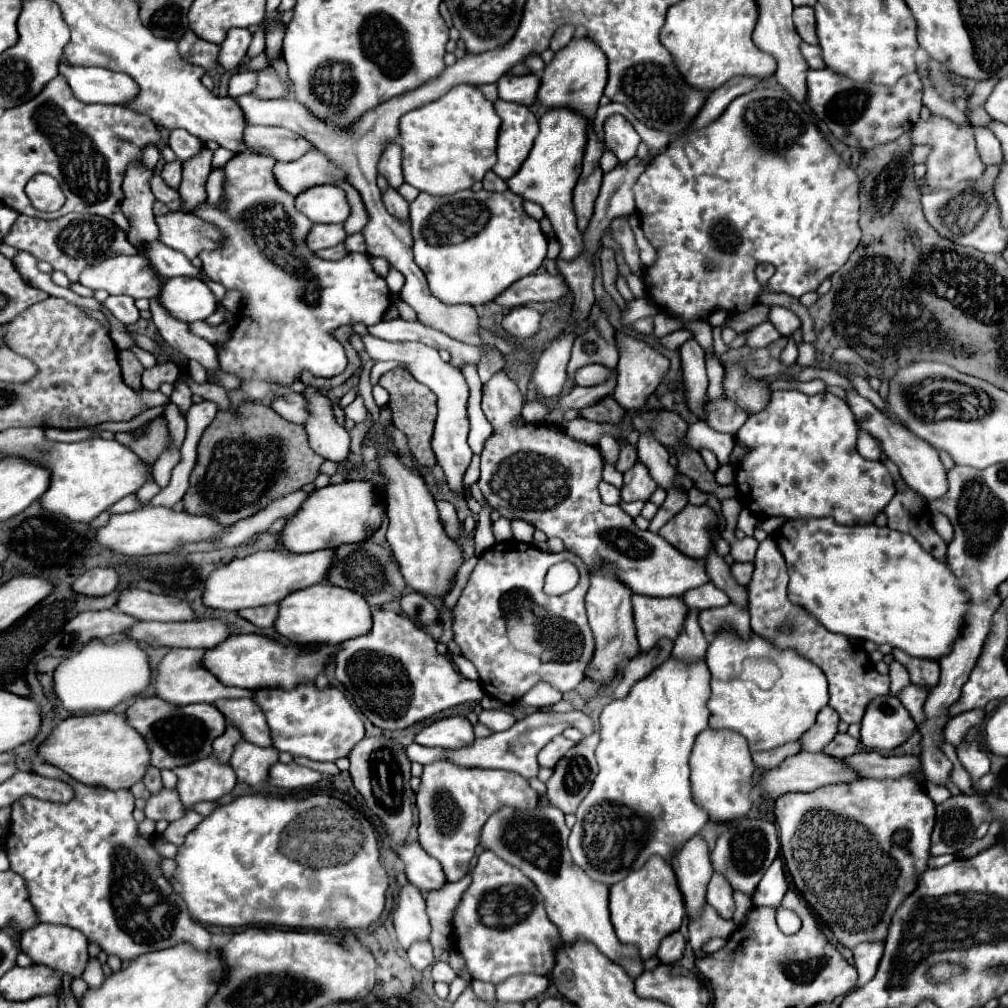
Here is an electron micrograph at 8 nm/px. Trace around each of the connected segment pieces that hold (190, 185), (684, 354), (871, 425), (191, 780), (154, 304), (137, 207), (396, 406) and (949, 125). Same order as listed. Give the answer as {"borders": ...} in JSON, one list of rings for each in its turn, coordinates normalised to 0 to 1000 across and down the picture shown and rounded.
{"borders":[[[[201,147],[197,153],[193,153],[193,157],[182,161],[182,181],[178,185],[178,192],[184,200],[182,204],[184,210],[189,210],[205,196],[203,181],[205,181],[205,173],[211,169],[209,155],[211,151],[207,147]]],[[[682,337],[674,343],[676,367],[678,367],[678,387],[682,405],[693,415],[701,417],[701,369],[699,369],[699,349],[691,337]]],[[[850,387],[840,389],[840,397],[842,397],[844,407],[848,409],[848,415],[850,415],[852,423],[874,438],[876,448],[892,462],[894,474],[900,478],[900,482],[904,486],[908,486],[910,490],[914,490],[920,496],[932,496],[932,494],[936,494],[936,490],[939,490],[939,472],[938,472],[939,466],[936,464],[936,460],[932,456],[932,450],[926,442],[920,442],[920,438],[916,438],[914,435],[908,435],[900,425],[896,425],[892,421],[886,421],[862,397],[854,395],[850,391]]],[[[211,748],[191,756],[189,760],[178,760],[172,766],[178,772],[174,784],[178,786],[184,802],[189,802],[201,794],[217,794],[227,788],[235,776],[229,760],[217,758]]],[[[156,296],[150,298],[150,312],[152,312],[152,319],[154,319],[158,331],[162,333],[162,337],[170,345],[180,349],[188,357],[197,359],[205,367],[205,371],[213,371],[217,367],[213,343],[207,341],[203,335],[197,335],[197,333],[189,331],[188,323],[184,319],[178,319],[178,317],[170,315],[162,308],[162,304],[156,300]]],[[[134,159],[126,165],[124,169],[124,177],[122,177],[122,210],[128,210],[128,222],[130,228],[126,232],[128,240],[132,244],[148,240],[148,238],[156,238],[158,228],[152,216],[152,200],[154,194],[150,192],[150,179],[152,169],[146,167],[142,163],[142,159]]],[[[392,365],[382,369],[376,375],[376,381],[388,391],[386,395],[386,405],[390,407],[390,423],[394,427],[398,427],[404,433],[404,442],[408,446],[408,450],[412,452],[412,456],[418,462],[432,462],[434,454],[428,446],[428,435],[430,435],[430,419],[434,413],[434,399],[432,399],[432,391],[420,383],[418,379],[414,379],[412,375],[406,375],[406,369],[402,365]]],[[[924,111],[922,119],[914,119],[906,125],[904,129],[904,143],[906,145],[924,145],[924,151],[918,159],[920,165],[920,173],[918,173],[918,181],[914,183],[914,188],[941,188],[943,185],[947,185],[947,181],[955,181],[955,179],[963,179],[963,177],[973,177],[975,169],[979,165],[975,165],[975,161],[971,161],[971,151],[967,149],[967,133],[963,133],[965,125],[963,123],[947,123],[941,117],[930,115]]]]}

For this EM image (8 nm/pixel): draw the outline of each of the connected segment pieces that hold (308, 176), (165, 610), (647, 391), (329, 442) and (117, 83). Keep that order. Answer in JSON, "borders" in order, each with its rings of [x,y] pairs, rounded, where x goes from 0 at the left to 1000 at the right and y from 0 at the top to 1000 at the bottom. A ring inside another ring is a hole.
{"borders":[[[[309,149],[303,155],[299,155],[293,161],[275,161],[271,167],[271,173],[277,181],[277,185],[291,194],[301,190],[307,185],[314,183],[326,183],[326,181],[344,181],[344,175],[332,161],[328,161],[320,151]]],[[[138,583],[122,585],[114,603],[136,615],[188,617],[195,613],[191,603],[180,593],[166,591],[166,589],[152,589]]],[[[610,327],[610,335],[614,335],[614,361],[612,361],[612,385],[608,389],[608,395],[620,407],[630,409],[642,401],[642,395],[658,379],[658,373],[664,367],[664,357],[656,349],[646,345],[642,339],[624,333],[618,327]]],[[[305,385],[301,393],[307,397],[307,417],[305,417],[305,433],[309,444],[328,458],[342,458],[346,452],[346,431],[340,423],[334,421],[330,413],[328,399],[316,391],[313,385]]],[[[59,65],[59,73],[64,75],[74,97],[78,97],[80,101],[122,103],[136,93],[136,83],[126,73],[110,71],[104,67]]]]}

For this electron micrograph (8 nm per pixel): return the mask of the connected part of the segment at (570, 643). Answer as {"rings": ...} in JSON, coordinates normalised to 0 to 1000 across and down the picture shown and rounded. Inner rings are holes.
{"rings":[[[507,536],[495,538],[475,552],[475,560],[471,562],[461,585],[457,587],[453,601],[449,603],[449,625],[457,649],[473,661],[479,687],[485,692],[491,692],[499,698],[511,698],[535,675],[549,679],[557,687],[566,687],[574,681],[574,677],[580,673],[582,657],[586,657],[586,649],[590,647],[590,635],[580,607],[582,583],[584,583],[582,562],[578,562],[578,558],[574,558],[574,552],[566,550],[564,546],[559,546],[555,550],[541,550],[527,540]],[[557,556],[568,558],[576,567],[576,575],[568,585],[557,591],[543,591],[539,587],[541,563]],[[519,599],[535,599],[537,603],[541,603],[541,607],[533,605],[531,611],[541,615],[543,619],[543,625],[539,623],[541,631],[545,631],[549,623],[551,629],[549,635],[547,631],[541,633],[543,635],[541,641],[549,647],[547,655],[515,647],[505,639],[501,605],[505,605],[507,601],[509,605],[515,605]]]}

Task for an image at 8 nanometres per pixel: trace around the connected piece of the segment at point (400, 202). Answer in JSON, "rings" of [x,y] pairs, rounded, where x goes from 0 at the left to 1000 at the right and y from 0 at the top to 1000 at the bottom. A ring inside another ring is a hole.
{"rings":[[[386,186],[380,192],[379,198],[381,200],[384,210],[388,214],[392,214],[398,220],[406,218],[406,200],[400,198],[396,191],[391,187]]]}

